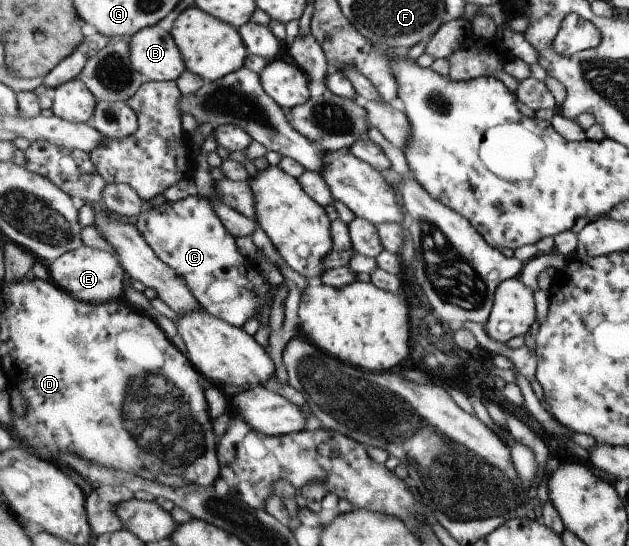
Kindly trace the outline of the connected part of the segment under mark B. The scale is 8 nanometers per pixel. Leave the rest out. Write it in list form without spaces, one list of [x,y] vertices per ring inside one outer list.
[[[160,26],[138,32],[132,36],[130,46],[133,68],[148,81],[177,82],[188,70],[172,33]]]

